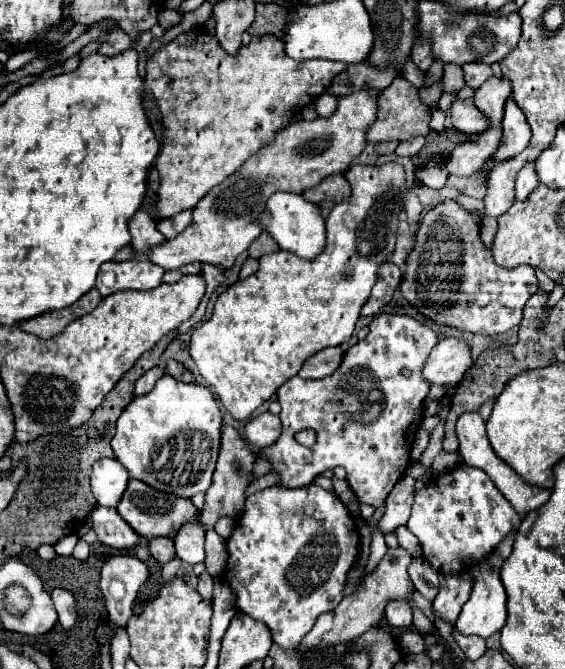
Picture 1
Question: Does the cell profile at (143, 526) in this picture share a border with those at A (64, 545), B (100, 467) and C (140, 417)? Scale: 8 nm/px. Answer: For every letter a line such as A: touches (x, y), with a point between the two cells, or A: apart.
A: apart
B: touches (123, 492)
C: touches (158, 489)

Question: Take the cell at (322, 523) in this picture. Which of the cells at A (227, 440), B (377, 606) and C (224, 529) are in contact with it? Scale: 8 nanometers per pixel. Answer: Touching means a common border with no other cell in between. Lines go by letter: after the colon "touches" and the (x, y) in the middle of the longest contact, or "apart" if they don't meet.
A: touches (243, 510)
B: touches (316, 621)
C: touches (233, 529)

